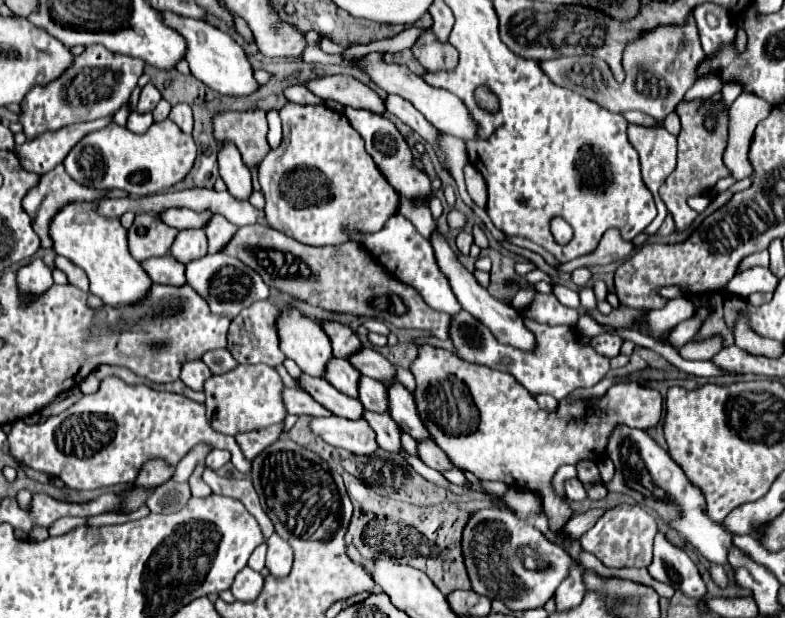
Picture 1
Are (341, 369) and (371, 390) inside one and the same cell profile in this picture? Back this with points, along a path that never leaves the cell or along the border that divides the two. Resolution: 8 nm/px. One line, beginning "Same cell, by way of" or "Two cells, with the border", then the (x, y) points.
Two cells, with the border (357, 398), (357, 385), (360, 383), (360, 378), (363, 375)

